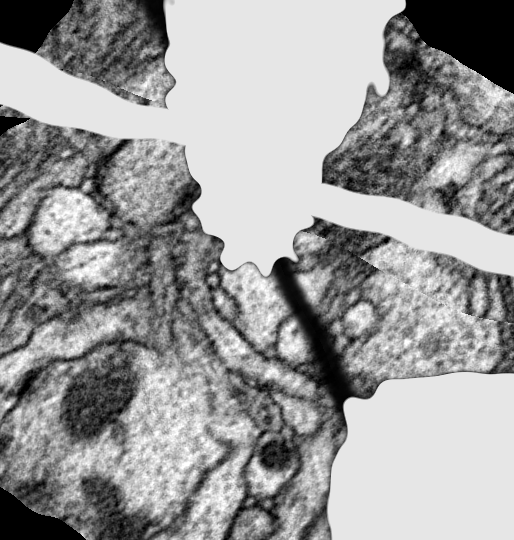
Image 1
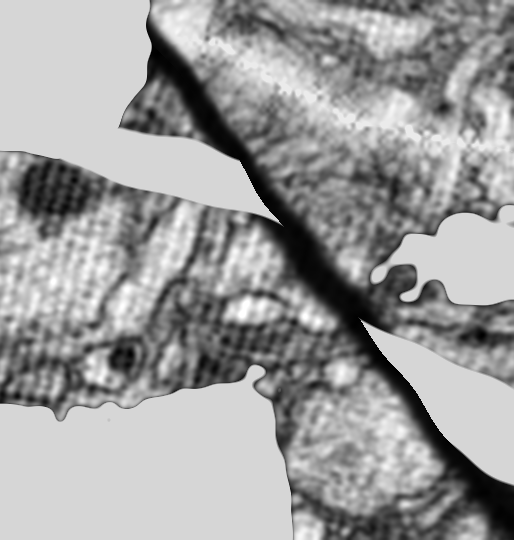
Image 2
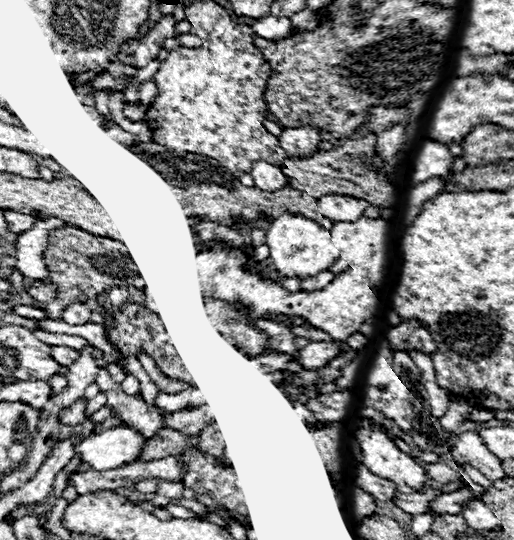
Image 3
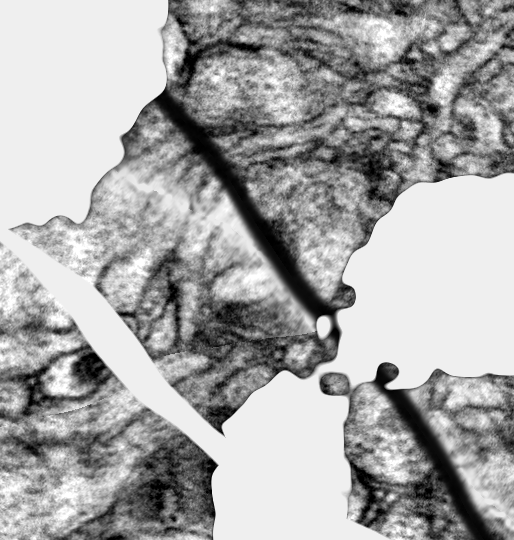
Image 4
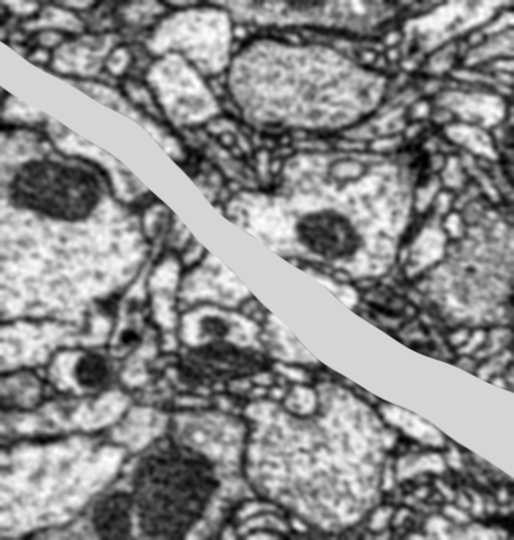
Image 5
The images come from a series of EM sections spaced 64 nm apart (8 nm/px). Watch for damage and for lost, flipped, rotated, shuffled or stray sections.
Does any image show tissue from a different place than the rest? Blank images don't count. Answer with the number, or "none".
none

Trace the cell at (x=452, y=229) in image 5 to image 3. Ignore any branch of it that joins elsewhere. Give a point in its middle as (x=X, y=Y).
(x=77, y=312)

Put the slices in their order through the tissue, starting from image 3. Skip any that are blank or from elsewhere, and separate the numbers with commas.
3, 2, 4, 1, 5

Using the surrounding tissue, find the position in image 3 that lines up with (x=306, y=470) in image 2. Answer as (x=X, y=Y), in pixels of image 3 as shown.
(x=245, y=51)

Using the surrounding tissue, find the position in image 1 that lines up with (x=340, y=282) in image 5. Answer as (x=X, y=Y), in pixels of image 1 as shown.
(x=309, y=265)

